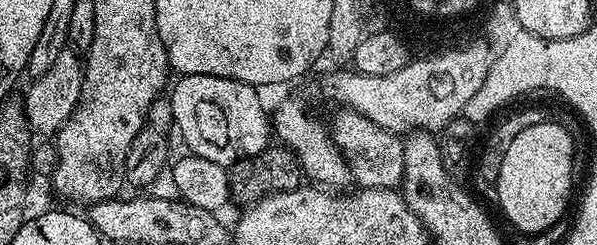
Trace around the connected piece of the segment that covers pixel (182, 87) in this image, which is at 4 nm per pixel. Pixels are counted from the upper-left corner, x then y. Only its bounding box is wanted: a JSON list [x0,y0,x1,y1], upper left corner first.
[170,74,270,168]

